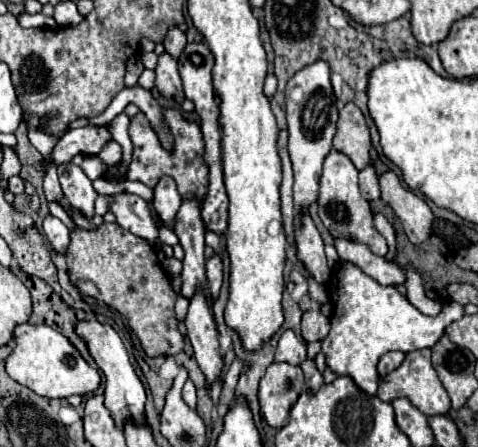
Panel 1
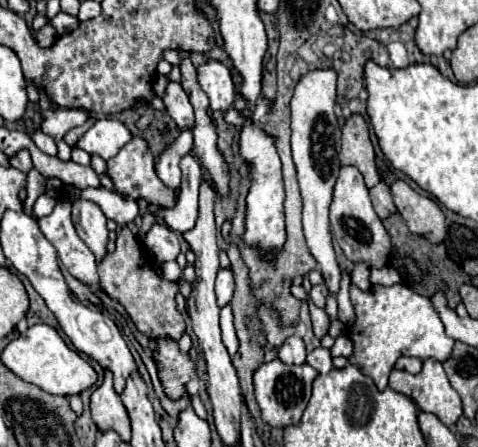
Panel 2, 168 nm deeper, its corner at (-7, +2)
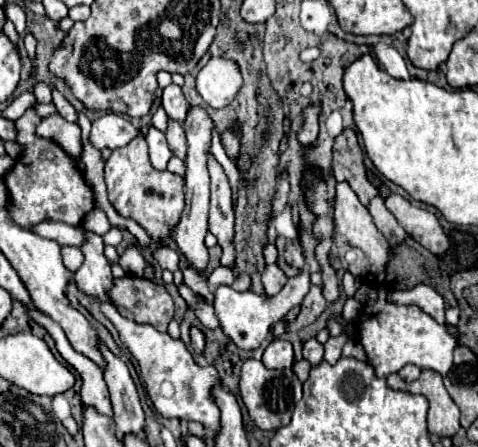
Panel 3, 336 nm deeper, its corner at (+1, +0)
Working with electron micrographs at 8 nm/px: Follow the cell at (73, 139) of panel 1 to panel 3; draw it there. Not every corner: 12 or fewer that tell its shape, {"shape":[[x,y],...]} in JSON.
{"shape":[[116,113],[92,121],[90,143],[118,149],[136,137],[130,121]]}

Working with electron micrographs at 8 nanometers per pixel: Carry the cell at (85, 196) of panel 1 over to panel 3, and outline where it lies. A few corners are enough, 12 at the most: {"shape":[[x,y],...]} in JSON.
{"shape":[[84,227],[76,283],[96,299],[112,287],[102,237]]}

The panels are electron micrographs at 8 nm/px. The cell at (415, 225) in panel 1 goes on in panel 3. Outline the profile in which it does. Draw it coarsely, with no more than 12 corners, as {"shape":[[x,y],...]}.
{"shape":[[388,195],[386,207],[400,227],[434,255],[450,243],[432,211],[402,195]]}

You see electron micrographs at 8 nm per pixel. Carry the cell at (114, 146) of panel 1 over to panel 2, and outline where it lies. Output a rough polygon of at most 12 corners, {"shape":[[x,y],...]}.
{"shape":[[144,137],[108,161],[114,191],[172,209],[176,191],[158,179]]}

